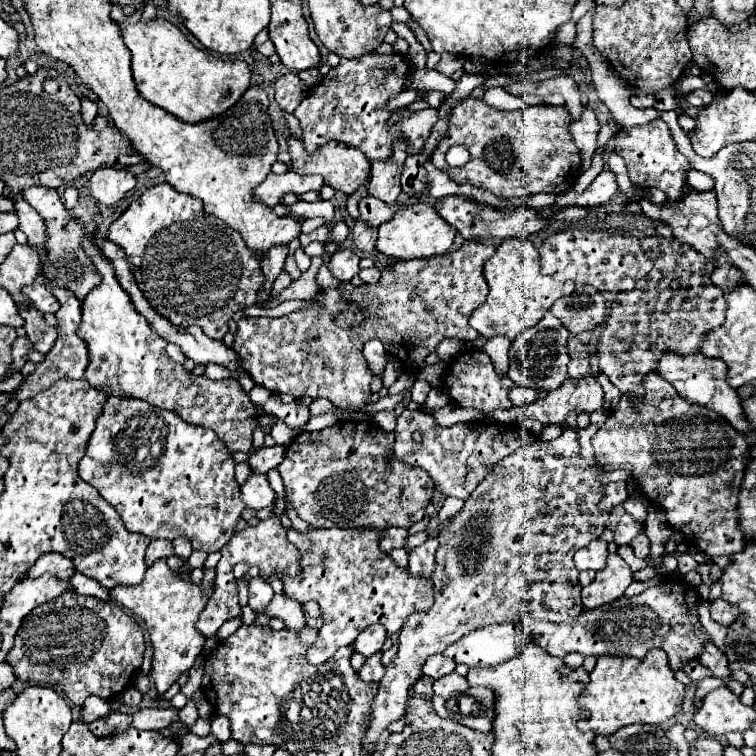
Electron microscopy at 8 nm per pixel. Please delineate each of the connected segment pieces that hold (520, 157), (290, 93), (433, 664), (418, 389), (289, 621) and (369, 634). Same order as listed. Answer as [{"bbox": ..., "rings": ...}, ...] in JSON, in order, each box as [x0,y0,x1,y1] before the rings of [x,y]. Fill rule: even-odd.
[{"bbox":[431,98,581,200],"rings":[[[467,98],[453,108],[447,136],[433,150],[431,162],[447,172],[453,182],[489,190],[505,200],[525,198],[535,192],[563,194],[573,186],[581,170],[581,152],[567,130],[569,122],[571,116],[565,106],[535,104],[513,112],[499,112],[483,100]],[[453,144],[465,146],[471,154],[469,162],[461,168],[445,162],[445,152]]]},{"bbox":[275,72,309,112],"rings":[[[295,72],[283,74],[283,76],[275,82],[275,100],[277,100],[279,106],[281,106],[283,110],[287,110],[287,112],[293,112],[307,94],[309,94],[307,84],[305,84]]]},{"bbox":[423,654,455,680],"rings":[[[433,654],[433,656],[423,664],[423,674],[429,676],[429,678],[433,678],[433,680],[437,680],[437,678],[441,678],[441,676],[447,676],[447,674],[451,674],[453,670],[455,670],[453,660],[449,660],[449,658],[441,656],[441,654]]]},{"bbox":[411,380,429,404],"rings":[[[415,380],[413,388],[411,388],[411,400],[421,404],[421,402],[425,402],[427,394],[429,394],[429,384],[423,382],[423,380]]]},{"bbox":[265,594,307,634],"rings":[[[285,594],[273,596],[273,600],[269,602],[269,608],[265,610],[265,614],[283,620],[285,626],[287,626],[287,630],[297,632],[297,634],[299,634],[303,628],[307,628],[307,622],[305,622],[301,604],[297,604],[295,600],[287,598]]]},{"bbox":[355,624,387,656],"rings":[[[377,624],[377,626],[369,626],[369,628],[365,628],[365,630],[357,636],[357,640],[355,640],[355,650],[357,650],[359,654],[363,654],[363,656],[371,656],[371,654],[375,654],[375,652],[381,650],[385,638],[387,638],[387,632],[385,632],[379,624]]]}]

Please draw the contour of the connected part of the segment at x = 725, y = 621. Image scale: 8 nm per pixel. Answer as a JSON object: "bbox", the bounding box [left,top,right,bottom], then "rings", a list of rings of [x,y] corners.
{"bbox":[711,598,739,626],"rings":[[[717,598],[711,602],[711,618],[715,622],[719,622],[721,626],[731,626],[731,622],[739,616],[737,608],[733,608],[729,602],[725,602],[723,598]]]}

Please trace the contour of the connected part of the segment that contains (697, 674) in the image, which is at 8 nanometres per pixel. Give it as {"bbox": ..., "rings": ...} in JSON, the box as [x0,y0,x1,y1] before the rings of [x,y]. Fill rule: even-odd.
{"bbox":[683,658,711,682],"rings":[[[695,658],[695,660],[689,660],[689,662],[683,666],[683,670],[685,670],[685,672],[689,674],[689,678],[695,680],[695,682],[699,682],[699,680],[711,676],[711,672],[709,672],[697,658]]]}

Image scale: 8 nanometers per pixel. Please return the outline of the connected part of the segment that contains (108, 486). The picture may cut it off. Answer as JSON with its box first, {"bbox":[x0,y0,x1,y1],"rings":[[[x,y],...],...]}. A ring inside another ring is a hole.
{"bbox":[79,396,247,554],"rings":[[[107,396],[87,452],[79,462],[79,476],[115,506],[129,532],[169,540],[183,536],[195,550],[207,554],[219,552],[231,540],[239,518],[247,508],[241,502],[241,488],[235,480],[235,460],[213,430],[187,424],[175,412],[151,406],[137,398]]]}

